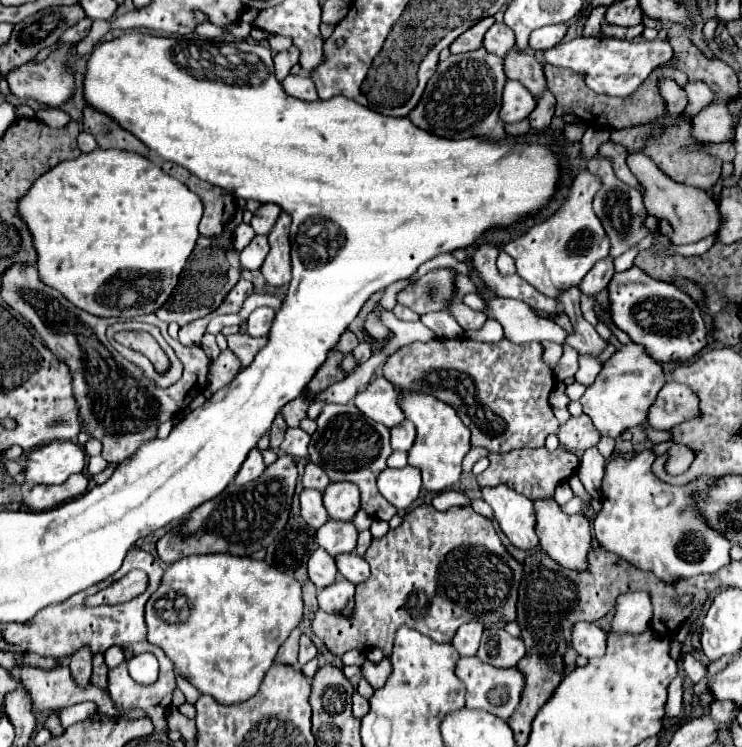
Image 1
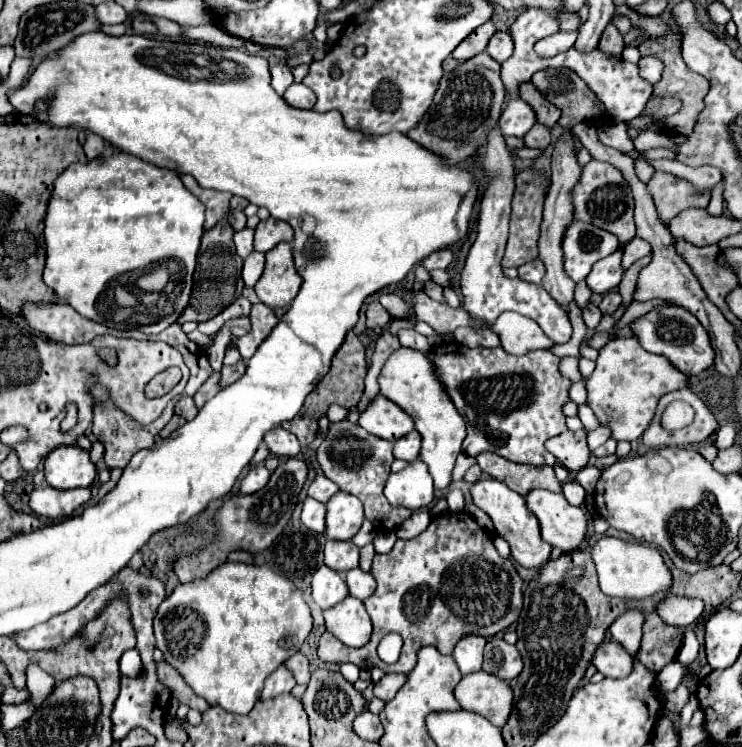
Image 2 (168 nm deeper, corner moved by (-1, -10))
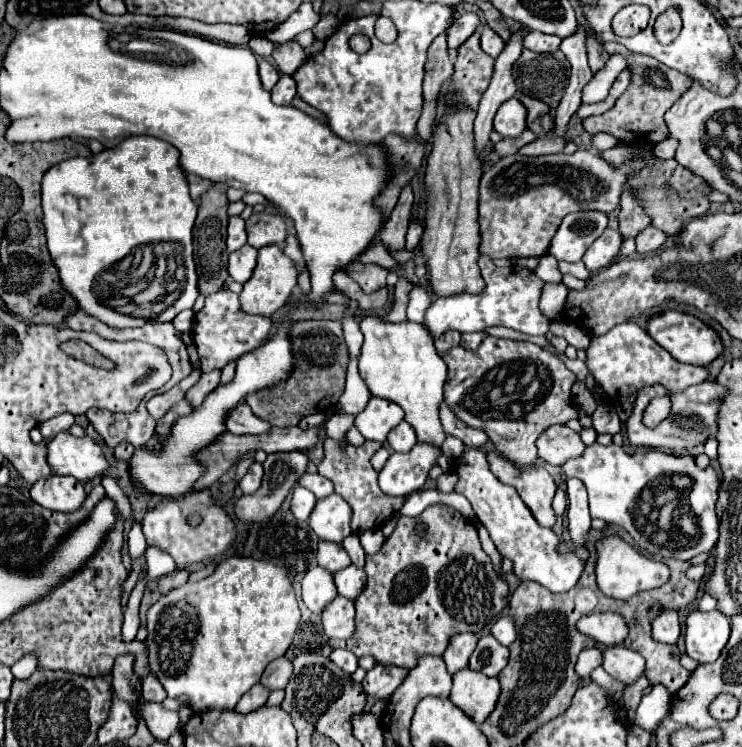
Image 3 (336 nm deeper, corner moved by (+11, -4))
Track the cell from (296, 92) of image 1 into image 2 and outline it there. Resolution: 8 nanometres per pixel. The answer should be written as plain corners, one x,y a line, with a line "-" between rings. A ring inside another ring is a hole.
292,84
282,96
292,108
312,108
316,102
314,92
304,84

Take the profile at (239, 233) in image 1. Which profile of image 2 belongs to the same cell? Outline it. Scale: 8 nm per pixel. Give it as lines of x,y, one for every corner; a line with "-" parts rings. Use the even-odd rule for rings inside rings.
244,228
244,230
234,234
234,244
236,244
236,250
242,258
246,258
254,250
252,242
254,242
254,230
252,228

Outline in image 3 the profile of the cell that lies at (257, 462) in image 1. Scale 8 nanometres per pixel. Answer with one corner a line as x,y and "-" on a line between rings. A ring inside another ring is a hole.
254,462
244,474
244,478
238,482
238,486
242,488
244,494
254,494
260,488
260,480
262,480
262,464

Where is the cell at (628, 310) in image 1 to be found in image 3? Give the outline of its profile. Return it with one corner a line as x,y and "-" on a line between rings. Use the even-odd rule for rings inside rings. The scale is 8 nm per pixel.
666,310
666,312
650,318
646,324
646,332
652,336
652,340
656,340
656,344
660,344
664,350
668,350
672,354
672,358
676,358
684,364
706,366
722,352
722,342
720,342
720,336
716,334
716,330
706,326
696,316
684,314
678,310

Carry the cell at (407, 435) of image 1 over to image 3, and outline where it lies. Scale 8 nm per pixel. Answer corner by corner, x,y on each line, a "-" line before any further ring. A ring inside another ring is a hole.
402,422
400,426
396,426
386,440
386,446
394,452
408,452
414,444
416,444
416,434
408,422

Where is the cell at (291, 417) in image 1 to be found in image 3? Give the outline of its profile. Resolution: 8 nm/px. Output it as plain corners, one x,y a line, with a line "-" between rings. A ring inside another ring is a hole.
334,320
294,322
290,326
290,332
292,332
292,350
296,358
296,368
292,376
272,392
268,390
248,396
248,406
252,408
252,412
258,418
268,420
272,426
278,428
298,426
298,422
304,416
324,412
324,408
326,410
334,408
344,392
344,382
346,382
348,352
340,322

